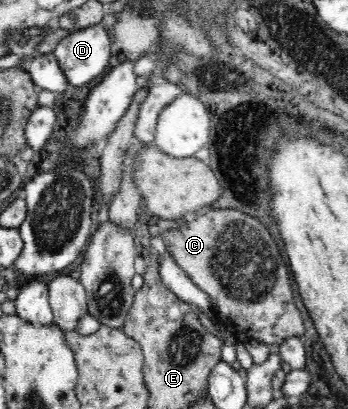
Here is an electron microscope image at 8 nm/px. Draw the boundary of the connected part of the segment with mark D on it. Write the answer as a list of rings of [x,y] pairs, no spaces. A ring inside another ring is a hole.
[[[101,24],[73,29],[59,40],[53,53],[70,86],[83,86],[103,74],[103,70],[111,58],[110,35]]]

